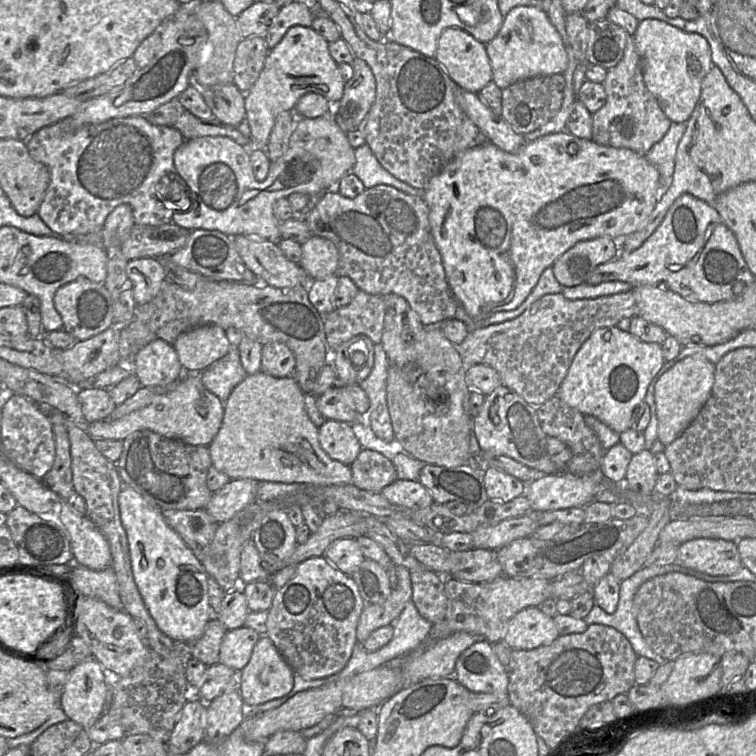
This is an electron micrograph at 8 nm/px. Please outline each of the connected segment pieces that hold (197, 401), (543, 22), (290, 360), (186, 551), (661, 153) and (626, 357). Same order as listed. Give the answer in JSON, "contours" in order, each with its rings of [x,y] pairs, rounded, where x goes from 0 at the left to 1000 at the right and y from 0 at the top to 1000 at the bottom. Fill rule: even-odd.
{"contours":[[[[243,492],[226,513],[212,521],[190,540],[157,554],[138,554],[118,561],[118,575],[123,581],[163,583],[183,569],[196,567],[246,587],[275,590],[292,565],[296,552],[296,533],[269,509],[265,493]]],[[[708,8],[679,9],[667,21],[656,48],[642,62],[649,85],[651,107],[661,118],[702,102],[745,98],[751,87],[750,70],[739,42],[724,17]]],[[[357,452],[348,456],[345,491],[361,499],[374,500],[389,495],[389,467],[374,454]]],[[[163,639],[156,665],[160,692],[168,706],[177,769],[198,813],[210,833],[228,847],[253,852],[266,843],[274,824],[283,816],[275,786],[276,762],[270,749],[235,705],[221,693],[208,668]]],[[[889,161],[882,176],[854,202],[854,210],[870,225],[874,253],[892,229],[897,190],[907,173],[907,163]]],[[[817,431],[796,433],[761,468],[737,524],[771,549],[783,549],[821,574],[835,566],[840,538],[852,530],[860,505],[880,478],[874,455],[848,451]]]]}

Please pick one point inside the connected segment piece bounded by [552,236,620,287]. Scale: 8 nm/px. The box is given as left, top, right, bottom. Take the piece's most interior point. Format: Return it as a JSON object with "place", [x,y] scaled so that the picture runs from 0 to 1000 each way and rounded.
{"place":[757,354]}

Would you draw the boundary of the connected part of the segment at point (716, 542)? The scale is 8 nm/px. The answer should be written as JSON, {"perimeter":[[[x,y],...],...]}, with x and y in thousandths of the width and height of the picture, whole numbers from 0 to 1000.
{"perimeter":[[[938,712],[901,720],[894,745],[939,762],[970,761],[983,750],[974,717]]]}

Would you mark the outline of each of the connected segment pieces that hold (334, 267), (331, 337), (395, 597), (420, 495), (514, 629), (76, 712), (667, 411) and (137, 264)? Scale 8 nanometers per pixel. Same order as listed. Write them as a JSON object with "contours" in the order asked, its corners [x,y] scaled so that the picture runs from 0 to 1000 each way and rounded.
{"contours":[[[[411,312],[398,323],[396,351],[411,369],[426,369],[448,360],[448,335],[435,316]]],[[[475,384],[460,403],[443,407],[429,421],[431,454],[437,463],[437,471],[438,464],[472,443],[488,446],[493,455],[504,454],[508,418],[509,403],[505,393]]],[[[525,749],[526,774],[519,779],[515,791],[503,799],[484,799],[474,821],[471,843],[479,852],[497,832],[520,827],[534,807],[537,799],[545,794],[545,771],[542,754],[534,749]]],[[[525,634],[503,652],[515,664],[545,673],[563,672],[574,665],[570,652],[554,635]]],[[[698,803],[679,815],[668,832],[664,848],[677,860],[704,860],[729,852],[739,841],[733,817],[720,812],[713,803]]],[[[124,869],[104,877],[91,888],[79,922],[79,935],[89,948],[114,967],[136,944],[142,917],[136,885]]],[[[926,468],[906,472],[878,493],[868,507],[865,525],[870,552],[870,581],[882,590],[914,561],[939,524],[946,481]]],[[[180,341],[169,345],[165,360],[175,374],[181,405],[198,399],[220,373],[220,360],[213,343]]]]}

